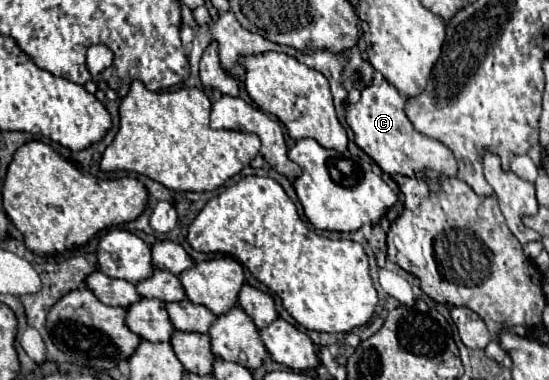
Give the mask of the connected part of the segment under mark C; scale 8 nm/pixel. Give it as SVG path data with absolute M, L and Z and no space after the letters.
M374 84L362 88L360 100L356 104L344 102L346 122L354 132L354 142L390 176L420 176L424 170L436 170L442 176L456 176L456 158L438 140L432 140L414 130L412 122L404 114L406 98L390 84Z

